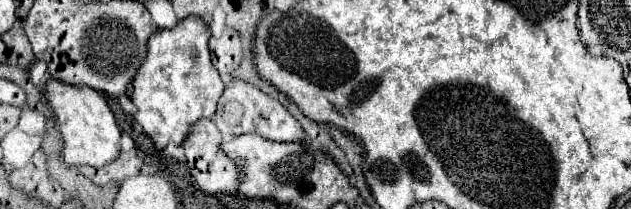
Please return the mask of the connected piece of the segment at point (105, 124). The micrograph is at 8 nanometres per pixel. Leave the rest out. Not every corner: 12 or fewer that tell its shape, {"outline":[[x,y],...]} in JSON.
{"outline":[[45,85],[67,165],[121,155],[119,125],[95,89]]}

